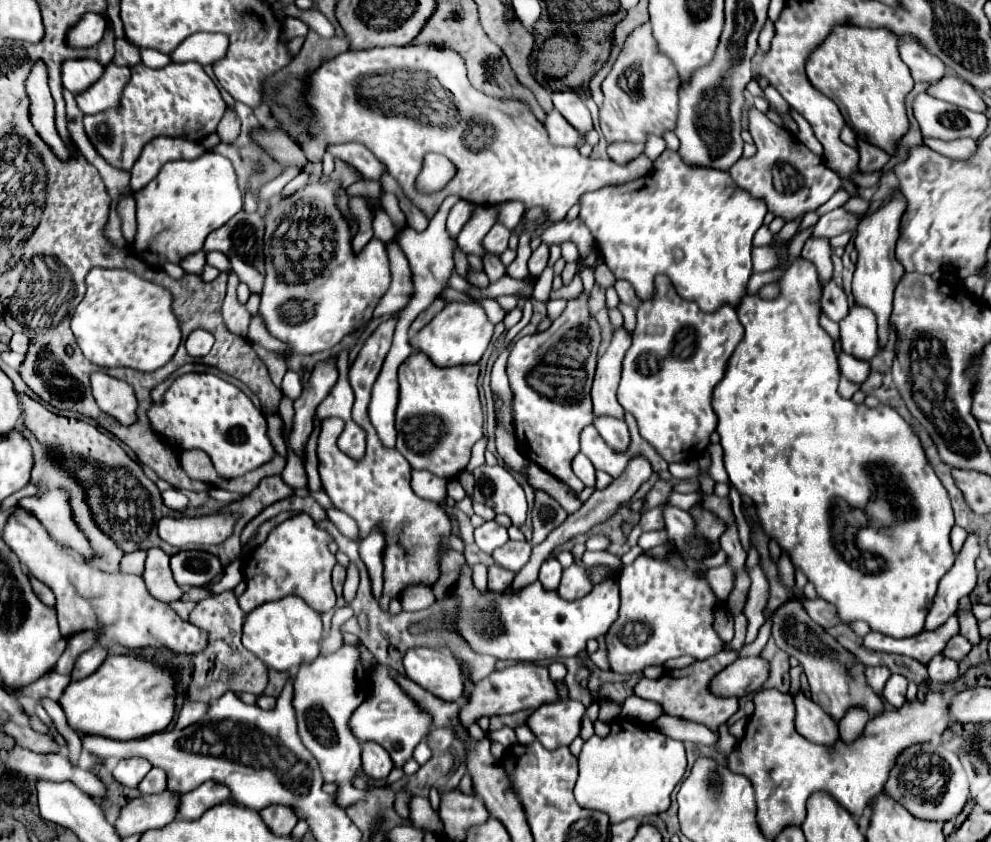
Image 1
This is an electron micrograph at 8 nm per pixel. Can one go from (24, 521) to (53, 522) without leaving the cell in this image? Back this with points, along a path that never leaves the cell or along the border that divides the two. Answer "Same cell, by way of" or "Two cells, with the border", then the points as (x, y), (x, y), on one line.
Two cells, with the border (18, 506), (29, 510), (47, 530), (52, 540), (55, 540), (60, 546), (67, 548), (72, 554), (78, 556), (80, 560), (93, 562)

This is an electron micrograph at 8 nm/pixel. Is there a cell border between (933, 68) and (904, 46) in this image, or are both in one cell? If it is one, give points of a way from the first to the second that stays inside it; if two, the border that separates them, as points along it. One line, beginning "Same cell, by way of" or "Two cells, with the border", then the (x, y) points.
Same cell, by way of (918, 64)

